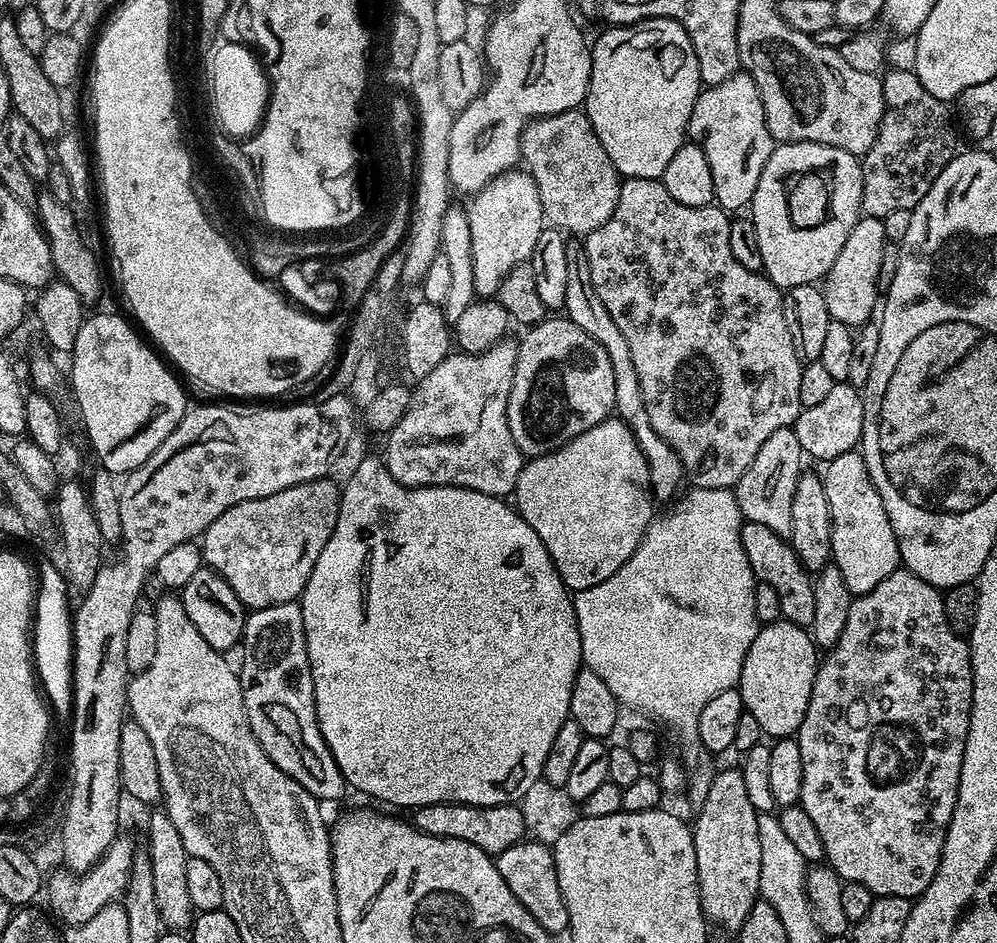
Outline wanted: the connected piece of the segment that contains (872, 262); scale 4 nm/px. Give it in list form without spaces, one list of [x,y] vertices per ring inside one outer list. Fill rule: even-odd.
[[[861,215],[854,230],[850,230],[838,258],[834,258],[834,266],[830,266],[828,275],[822,281],[826,310],[830,310],[832,320],[856,330],[873,319],[878,308],[878,269],[882,267],[882,250],[889,242],[883,219]]]

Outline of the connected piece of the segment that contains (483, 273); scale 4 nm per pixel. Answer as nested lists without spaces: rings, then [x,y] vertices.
[[[513,170],[495,176],[471,200],[466,215],[470,226],[474,286],[477,297],[492,298],[512,270],[531,261],[538,234],[542,234],[546,227],[544,211],[538,198],[538,186],[527,170]]]

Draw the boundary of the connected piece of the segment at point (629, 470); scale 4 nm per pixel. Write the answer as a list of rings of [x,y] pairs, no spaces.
[[[609,418],[598,422],[594,426],[590,426],[590,430],[578,434],[578,438],[566,442],[561,448],[554,450],[550,454],[531,457],[525,463],[522,474],[518,474],[518,482],[516,483],[516,491],[514,493],[514,507],[516,511],[519,512],[522,519],[530,522],[530,526],[534,526],[534,534],[538,534],[538,538],[542,538],[542,546],[546,546],[546,550],[550,554],[550,558],[554,562],[562,582],[573,593],[586,590],[590,586],[598,586],[598,582],[606,582],[606,578],[610,578],[610,574],[614,574],[619,570],[626,562],[626,558],[630,558],[630,554],[634,554],[634,550],[638,550],[638,546],[642,542],[649,524],[654,519],[652,504],[654,505],[654,497],[652,495],[652,487],[650,486],[648,463],[638,446],[638,442],[634,438],[634,434],[630,430],[630,426],[626,426],[623,420],[619,418]]]

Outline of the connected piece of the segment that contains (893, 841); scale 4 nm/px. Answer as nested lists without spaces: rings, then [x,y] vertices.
[[[897,570],[890,578],[882,578],[874,590],[855,597],[850,606],[850,615],[842,630],[842,638],[834,647],[827,649],[825,658],[816,669],[814,690],[810,690],[810,706],[806,706],[806,718],[794,739],[802,750],[802,794],[800,807],[814,818],[814,826],[822,838],[824,860],[836,872],[841,881],[858,882],[878,896],[906,896],[915,898],[923,894],[926,886],[936,877],[942,858],[942,846],[954,806],[958,798],[958,782],[962,774],[962,758],[966,750],[966,734],[970,730],[972,709],[972,649],[969,641],[960,636],[946,622],[944,597],[941,589],[922,582],[918,574]]]

